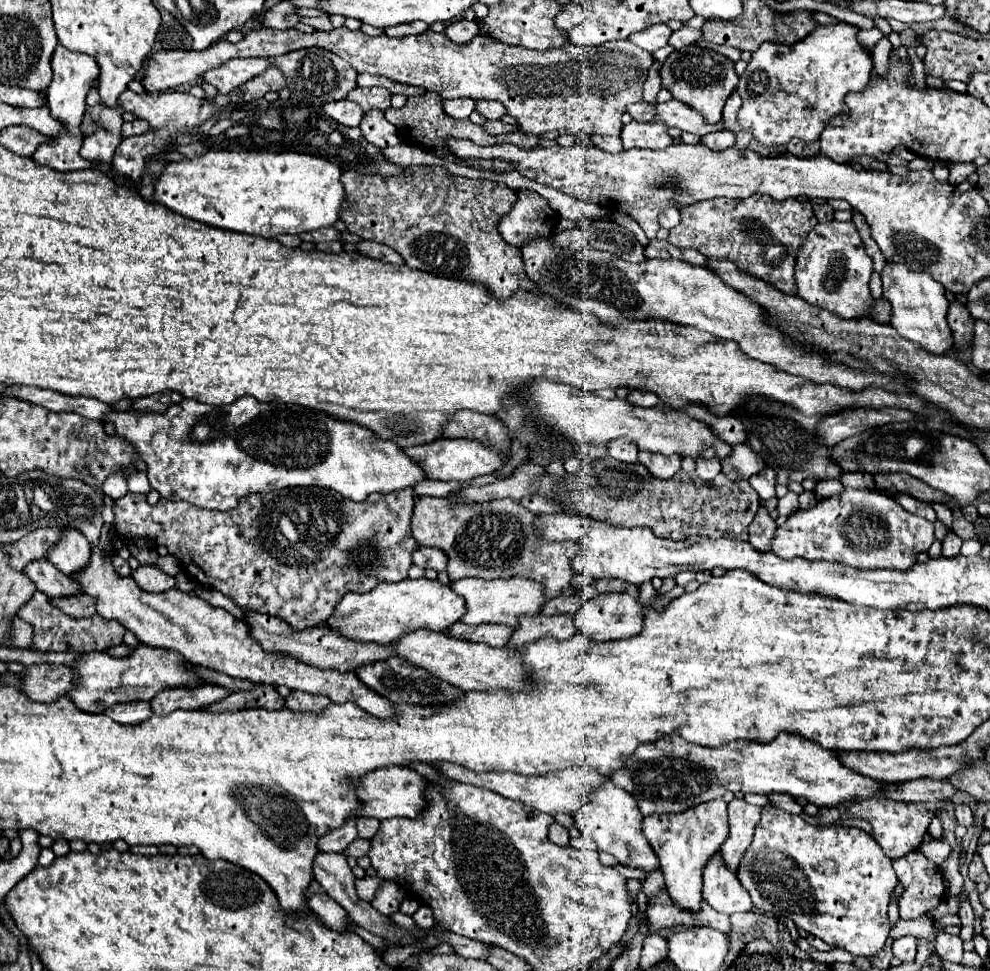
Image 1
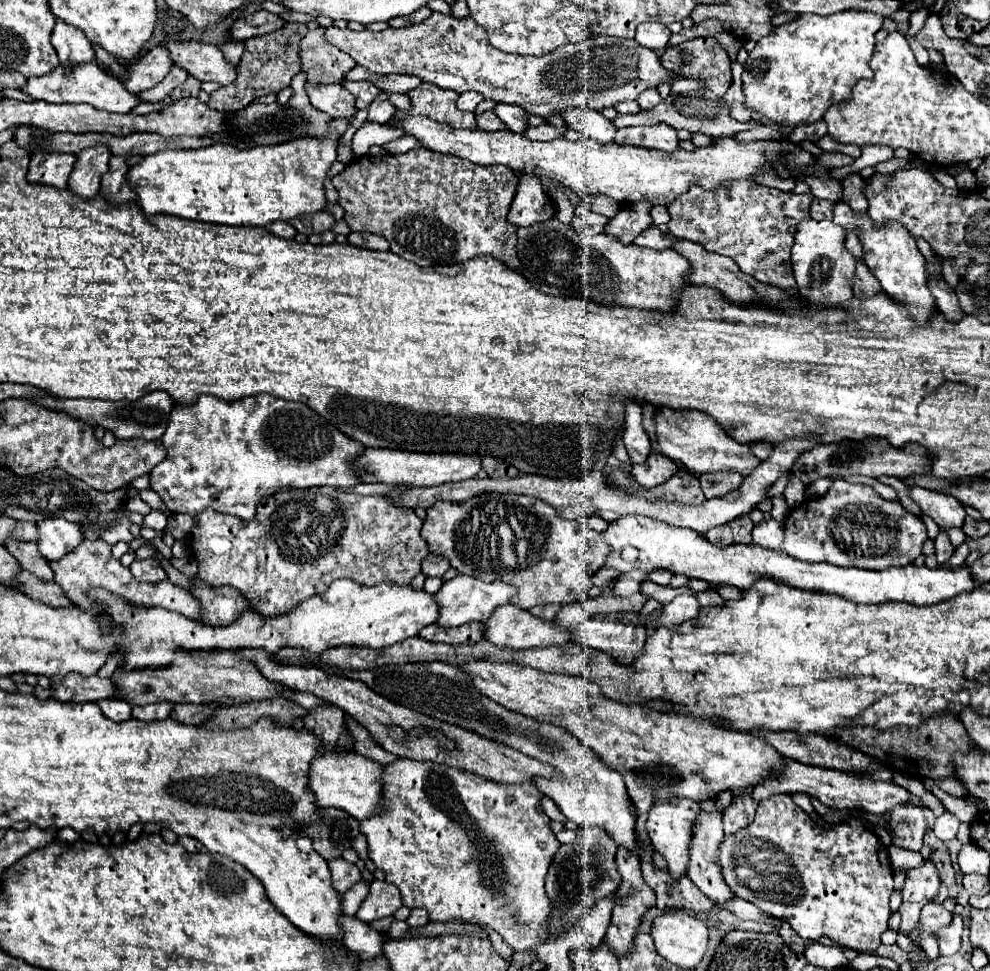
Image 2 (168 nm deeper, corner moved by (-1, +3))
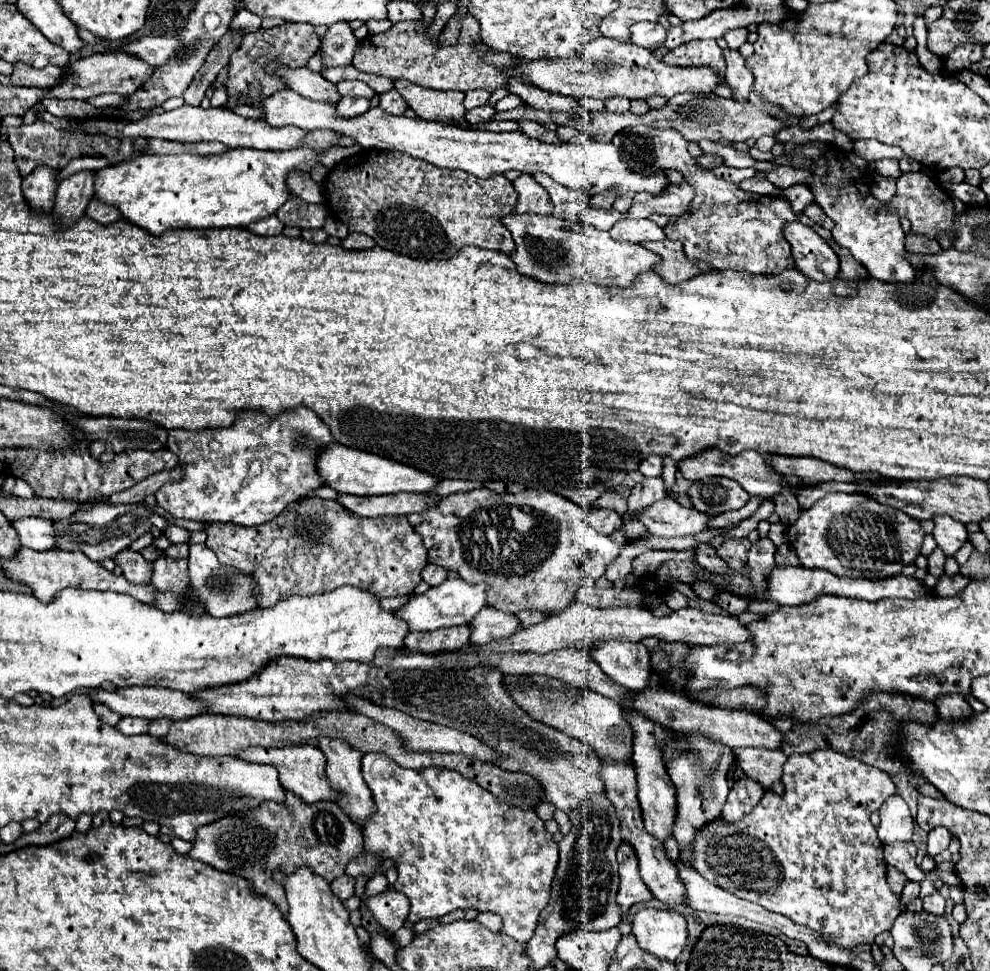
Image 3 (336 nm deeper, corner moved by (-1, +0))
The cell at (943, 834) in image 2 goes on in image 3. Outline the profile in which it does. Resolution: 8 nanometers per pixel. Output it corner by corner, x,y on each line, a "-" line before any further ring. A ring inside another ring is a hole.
936,826
936,830
928,832
928,854
934,858
942,850
946,850
950,844
950,834
944,830
944,826

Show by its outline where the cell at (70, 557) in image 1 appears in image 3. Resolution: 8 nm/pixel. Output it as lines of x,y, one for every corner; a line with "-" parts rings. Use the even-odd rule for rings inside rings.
20,518
14,520
12,526
18,530
20,540
30,550
52,550
56,546
56,528
54,522
48,522
44,518

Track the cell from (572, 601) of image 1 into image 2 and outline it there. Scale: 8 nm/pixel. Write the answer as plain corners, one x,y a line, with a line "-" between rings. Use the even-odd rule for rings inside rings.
538,605
538,607
532,607
530,613
536,615
538,619
544,619
544,621
552,621
556,617
556,613
560,611
562,605

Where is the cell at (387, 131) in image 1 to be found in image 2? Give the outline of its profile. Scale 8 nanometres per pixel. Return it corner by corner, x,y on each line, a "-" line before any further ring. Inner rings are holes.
380,93
372,105
370,105
370,113
368,113
368,121
374,121
374,123
388,123
396,113
396,107
390,103
388,99
388,93

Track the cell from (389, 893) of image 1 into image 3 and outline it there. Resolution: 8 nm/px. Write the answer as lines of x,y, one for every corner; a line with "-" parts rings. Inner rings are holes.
386,890
366,898
364,906
372,912
374,920
388,932
396,932
404,924
410,910
408,898
396,890

